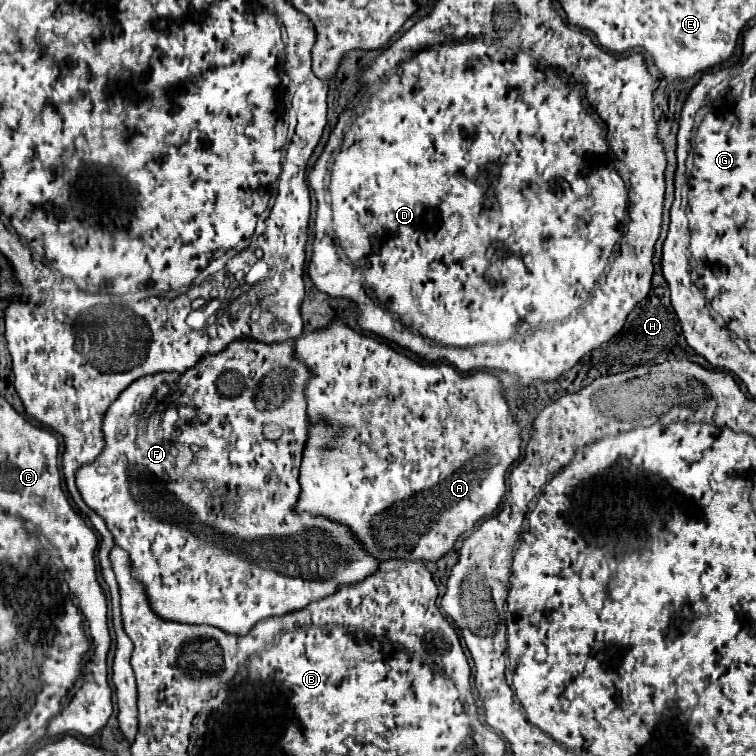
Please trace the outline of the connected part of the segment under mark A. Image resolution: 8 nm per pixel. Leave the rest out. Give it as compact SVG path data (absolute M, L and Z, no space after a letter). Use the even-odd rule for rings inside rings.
M333 322L333 326L317 332L305 332L295 340L295 352L305 364L311 368L313 378L307 386L307 408L309 416L315 422L309 442L303 452L303 464L301 464L301 498L297 502L299 512L311 512L321 514L331 520L343 522L351 526L351 530L357 534L357 538L365 544L365 550L373 554L379 560L391 560L391 558L403 558L403 560L439 560L445 556L461 532L473 528L473 524L495 512L499 506L503 494L505 494L505 472L519 456L519 428L513 424L513 418L509 414L507 402L501 394L501 386L495 376L487 372L475 372L475 374L459 374L449 364L419 364L403 354L397 354L387 344L377 342L377 338L353 332L343 322ZM323 420L329 422L325 428Z

